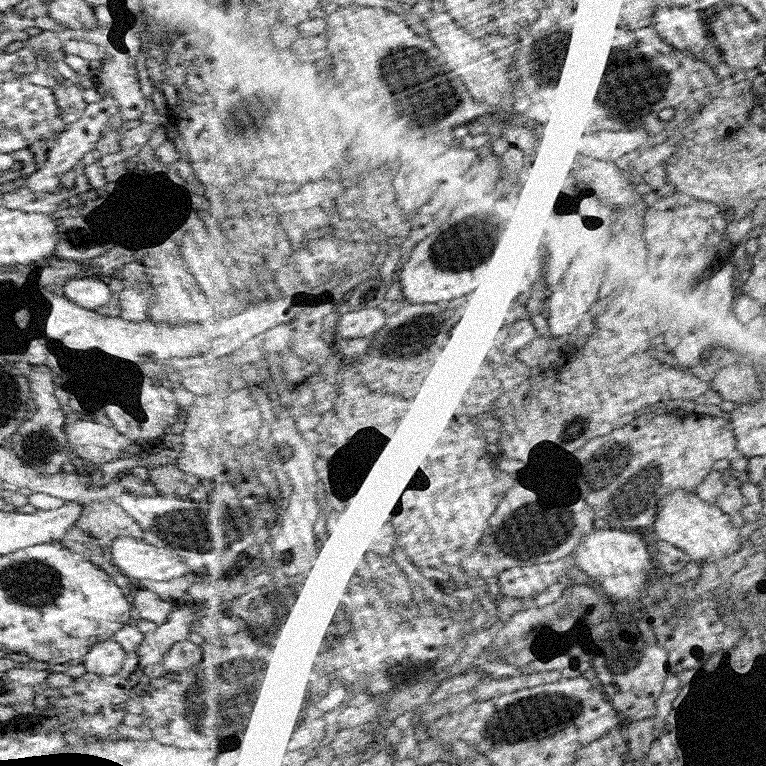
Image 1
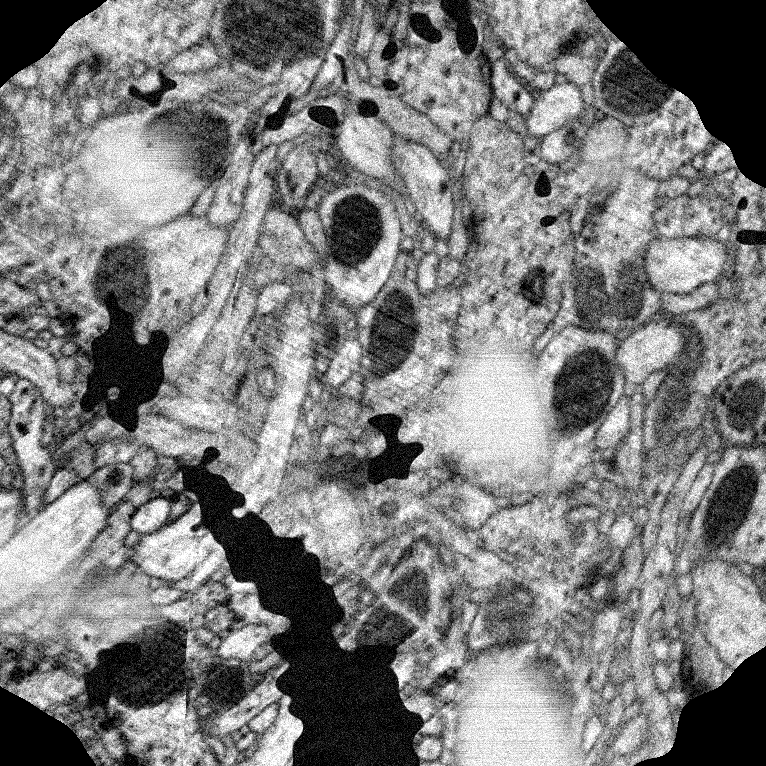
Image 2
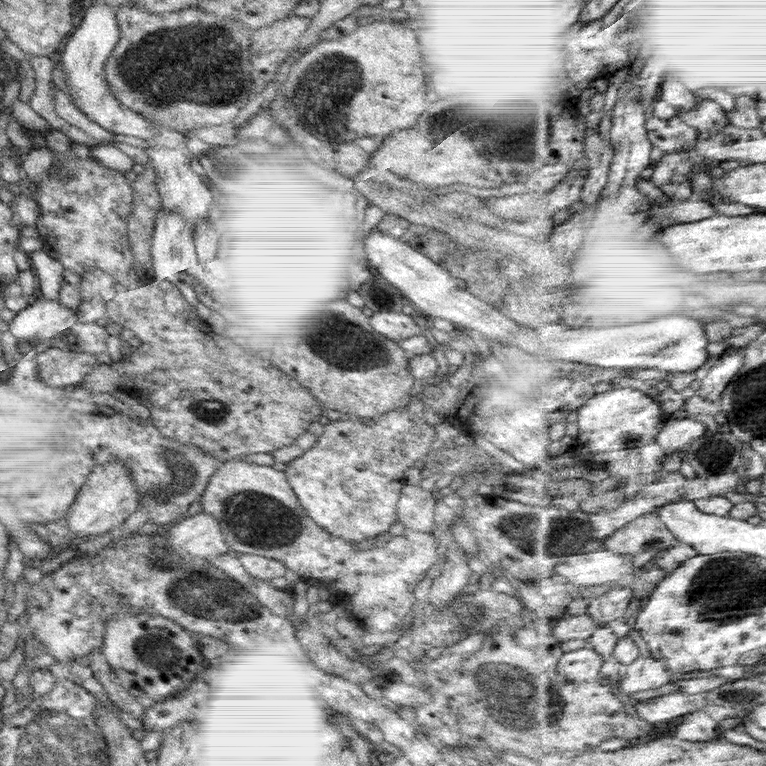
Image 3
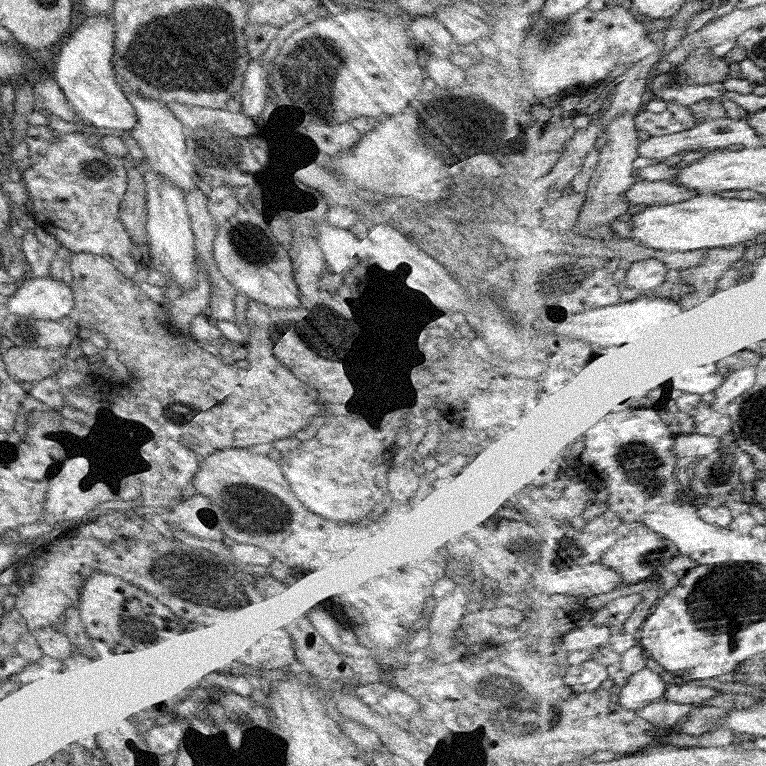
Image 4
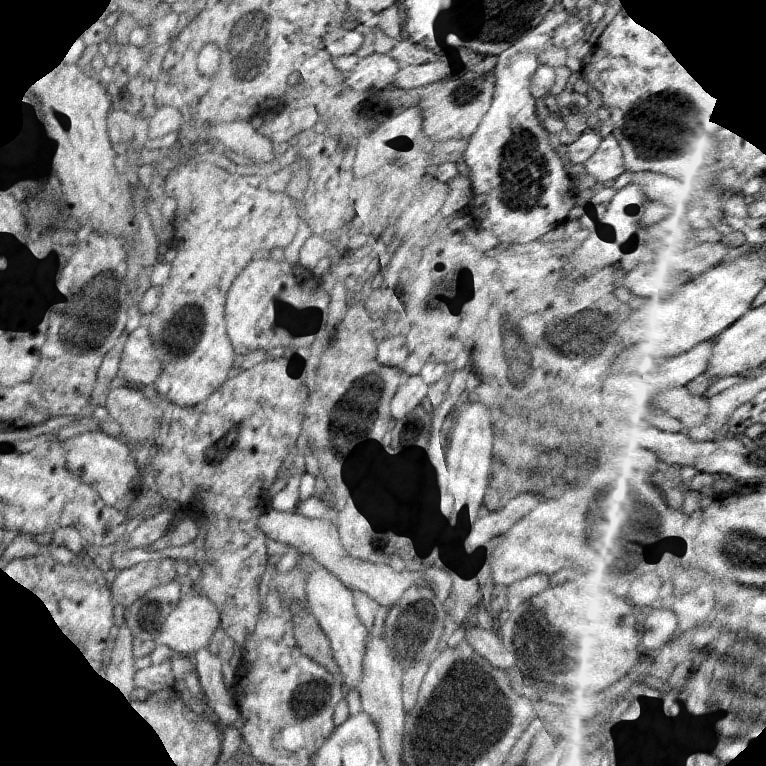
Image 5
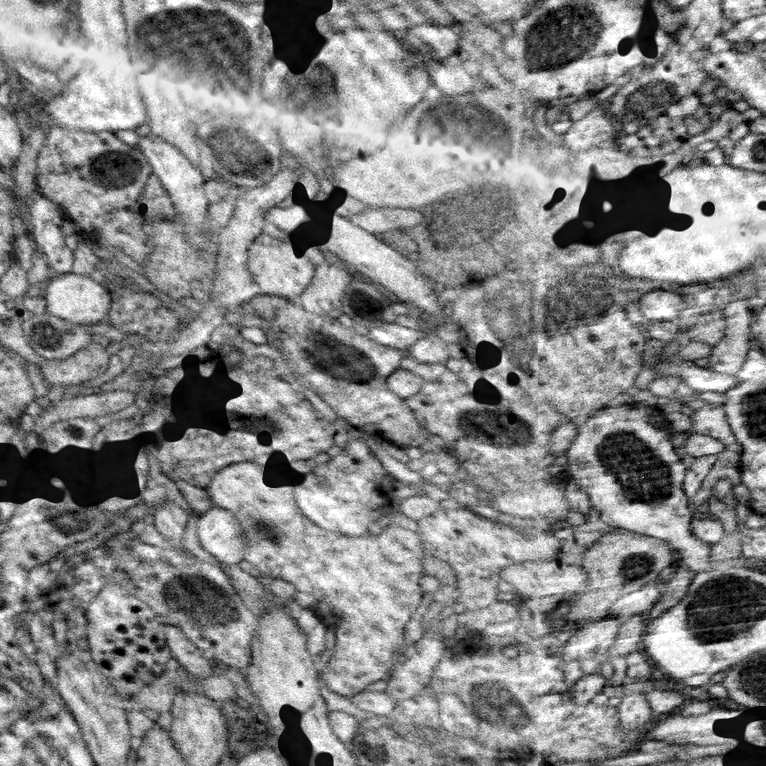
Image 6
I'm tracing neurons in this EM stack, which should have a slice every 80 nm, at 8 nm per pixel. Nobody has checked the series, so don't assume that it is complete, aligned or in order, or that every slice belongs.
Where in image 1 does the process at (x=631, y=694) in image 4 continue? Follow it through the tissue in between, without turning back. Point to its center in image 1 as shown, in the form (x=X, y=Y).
(x=105, y=659)

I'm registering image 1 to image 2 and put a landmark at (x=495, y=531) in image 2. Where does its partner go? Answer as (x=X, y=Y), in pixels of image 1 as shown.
(x=367, y=560)

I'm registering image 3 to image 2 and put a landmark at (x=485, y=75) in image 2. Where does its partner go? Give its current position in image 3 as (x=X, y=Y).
(x=60, y=254)

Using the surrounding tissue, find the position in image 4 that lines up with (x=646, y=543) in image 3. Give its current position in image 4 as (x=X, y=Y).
(x=648, y=552)

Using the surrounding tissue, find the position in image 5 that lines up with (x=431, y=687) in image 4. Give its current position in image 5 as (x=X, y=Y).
(x=203, y=108)

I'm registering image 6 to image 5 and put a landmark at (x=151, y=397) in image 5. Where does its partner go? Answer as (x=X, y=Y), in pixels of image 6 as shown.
(x=196, y=503)

